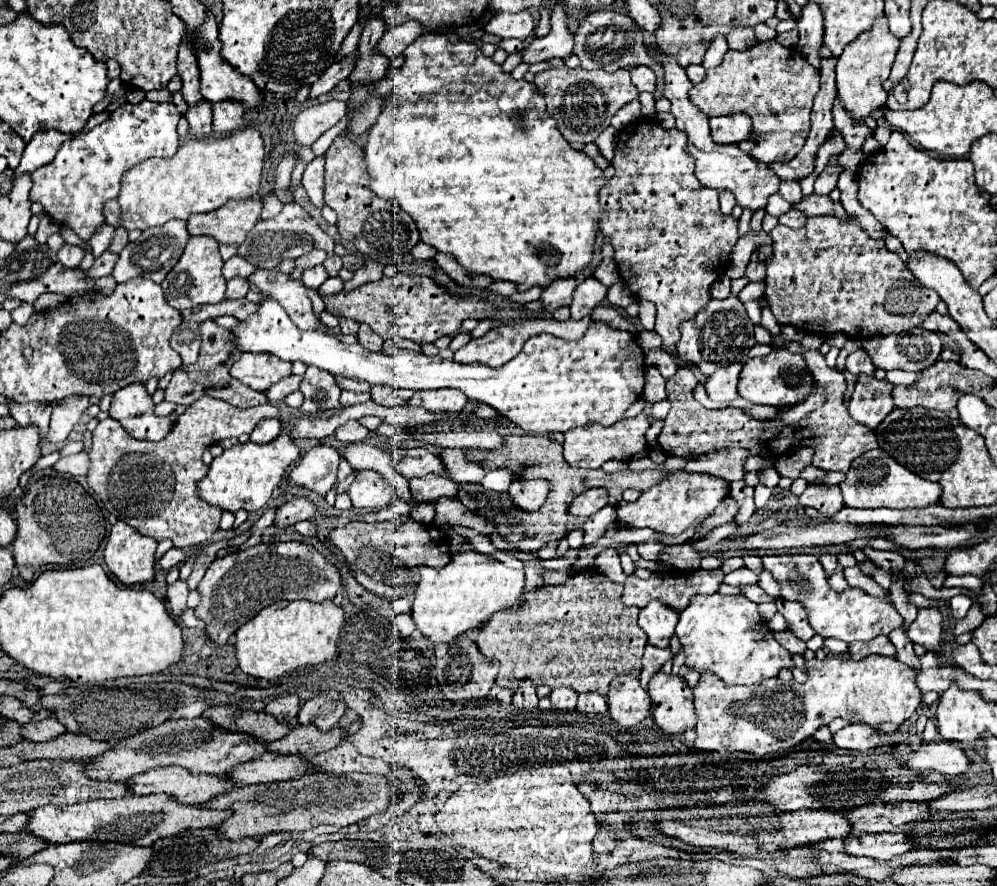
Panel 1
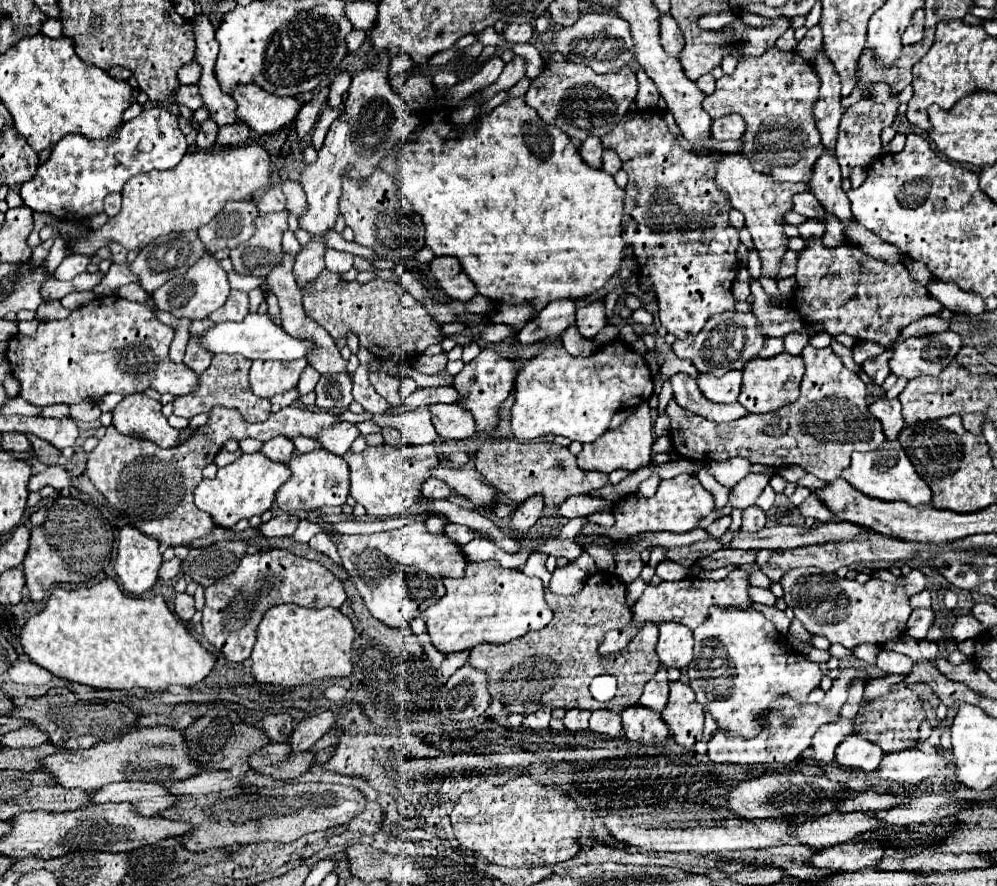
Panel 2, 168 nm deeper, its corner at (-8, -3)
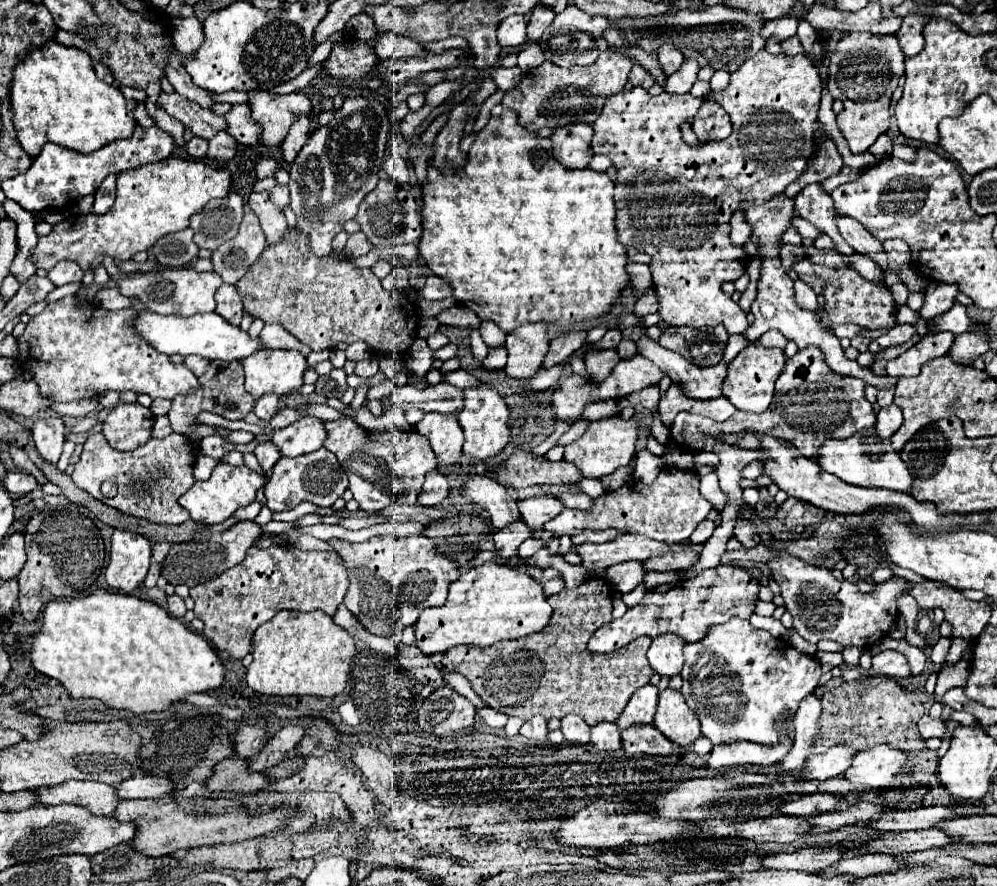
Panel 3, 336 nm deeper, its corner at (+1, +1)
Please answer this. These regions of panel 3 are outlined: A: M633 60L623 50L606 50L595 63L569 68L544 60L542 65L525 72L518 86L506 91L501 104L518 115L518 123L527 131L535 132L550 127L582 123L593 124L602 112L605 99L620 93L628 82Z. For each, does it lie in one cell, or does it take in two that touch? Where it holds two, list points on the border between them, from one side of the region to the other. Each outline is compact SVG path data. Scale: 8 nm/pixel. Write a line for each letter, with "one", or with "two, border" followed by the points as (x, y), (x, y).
A: one

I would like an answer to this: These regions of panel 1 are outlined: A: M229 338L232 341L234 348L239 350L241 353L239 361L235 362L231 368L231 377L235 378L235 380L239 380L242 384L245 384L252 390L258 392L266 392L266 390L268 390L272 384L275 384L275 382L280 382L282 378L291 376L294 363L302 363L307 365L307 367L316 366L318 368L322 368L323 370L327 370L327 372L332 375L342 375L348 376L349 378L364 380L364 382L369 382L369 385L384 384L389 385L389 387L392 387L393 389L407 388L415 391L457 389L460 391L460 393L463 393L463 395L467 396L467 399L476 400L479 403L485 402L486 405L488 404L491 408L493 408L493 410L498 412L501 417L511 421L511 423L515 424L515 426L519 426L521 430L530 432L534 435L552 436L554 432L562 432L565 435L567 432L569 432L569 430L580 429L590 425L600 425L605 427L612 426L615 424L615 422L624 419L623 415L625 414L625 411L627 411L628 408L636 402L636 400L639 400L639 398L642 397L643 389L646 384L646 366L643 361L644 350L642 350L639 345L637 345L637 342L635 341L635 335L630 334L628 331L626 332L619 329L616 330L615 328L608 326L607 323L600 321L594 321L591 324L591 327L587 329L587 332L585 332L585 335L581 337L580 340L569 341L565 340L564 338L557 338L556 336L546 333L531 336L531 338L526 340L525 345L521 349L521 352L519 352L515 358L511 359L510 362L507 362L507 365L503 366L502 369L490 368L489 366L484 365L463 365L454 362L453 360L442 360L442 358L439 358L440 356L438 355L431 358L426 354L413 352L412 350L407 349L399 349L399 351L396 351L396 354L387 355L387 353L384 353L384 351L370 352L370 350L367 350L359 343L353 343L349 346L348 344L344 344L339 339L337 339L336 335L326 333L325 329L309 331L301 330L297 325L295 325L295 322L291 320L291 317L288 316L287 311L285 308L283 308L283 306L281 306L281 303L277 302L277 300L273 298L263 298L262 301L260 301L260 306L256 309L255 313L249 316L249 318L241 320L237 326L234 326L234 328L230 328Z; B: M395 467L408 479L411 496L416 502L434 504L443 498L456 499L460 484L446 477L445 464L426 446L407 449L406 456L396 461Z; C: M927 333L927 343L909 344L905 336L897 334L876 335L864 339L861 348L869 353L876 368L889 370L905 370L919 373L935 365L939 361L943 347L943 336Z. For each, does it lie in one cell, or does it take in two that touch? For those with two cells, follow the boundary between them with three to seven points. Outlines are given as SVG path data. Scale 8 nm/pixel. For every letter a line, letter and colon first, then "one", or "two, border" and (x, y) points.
A: two, border (241, 353), (265, 352), (293, 363)
B: two, border (445, 477), (429, 473), (408, 479)
C: one

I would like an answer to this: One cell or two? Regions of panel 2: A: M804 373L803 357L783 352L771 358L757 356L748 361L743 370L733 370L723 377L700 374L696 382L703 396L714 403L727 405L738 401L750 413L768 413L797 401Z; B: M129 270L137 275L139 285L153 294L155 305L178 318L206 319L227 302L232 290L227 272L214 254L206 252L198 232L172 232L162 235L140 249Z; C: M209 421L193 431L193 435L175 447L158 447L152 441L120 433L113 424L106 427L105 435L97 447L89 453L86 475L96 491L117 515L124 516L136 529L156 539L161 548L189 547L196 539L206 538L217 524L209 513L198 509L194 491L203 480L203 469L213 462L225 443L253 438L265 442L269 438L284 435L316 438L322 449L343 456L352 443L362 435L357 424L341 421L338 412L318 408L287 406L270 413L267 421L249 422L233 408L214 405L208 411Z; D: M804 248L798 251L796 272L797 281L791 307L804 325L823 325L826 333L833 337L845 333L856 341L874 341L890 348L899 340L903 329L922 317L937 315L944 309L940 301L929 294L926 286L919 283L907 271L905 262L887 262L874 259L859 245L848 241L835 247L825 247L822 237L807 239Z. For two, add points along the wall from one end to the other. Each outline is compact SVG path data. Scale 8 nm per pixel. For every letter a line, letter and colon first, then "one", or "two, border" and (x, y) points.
A: two, border (742, 370), (741, 385), (738, 400)
B: two, border (205, 251), (183, 273), (172, 276), (151, 293)
C: two, border (341, 422), (326, 427), (316, 438)
D: one

